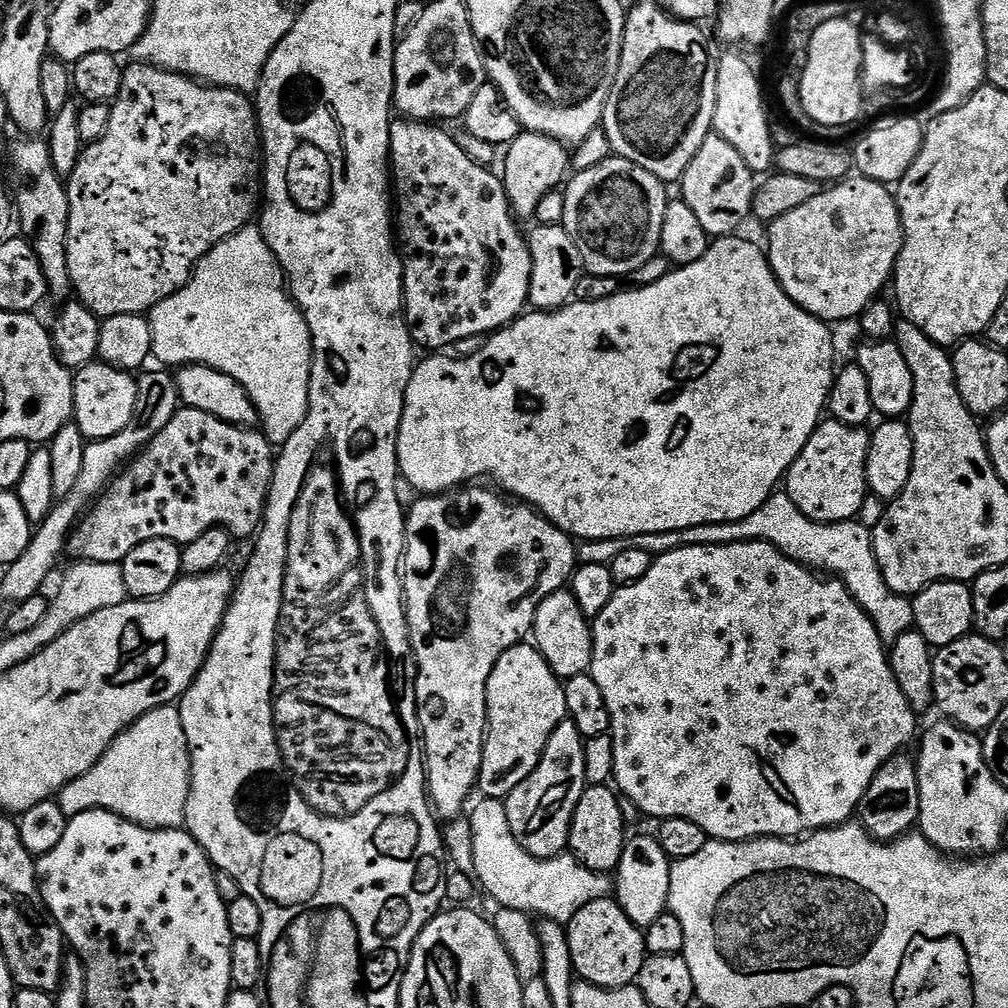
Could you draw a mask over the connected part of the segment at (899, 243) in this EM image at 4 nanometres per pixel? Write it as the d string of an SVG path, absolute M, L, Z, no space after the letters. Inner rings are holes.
M859 174L825 187L806 206L782 214L782 218L771 221L767 228L766 255L777 282L797 306L825 322L855 321L887 284L889 287L904 245L904 227L895 195L885 185Z

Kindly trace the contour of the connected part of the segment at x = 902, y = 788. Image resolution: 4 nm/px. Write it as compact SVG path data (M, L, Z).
M911 755L895 756L878 770L874 782L870 782L866 794L860 799L858 823L877 842L899 840L919 825L920 791L916 777L916 762Z

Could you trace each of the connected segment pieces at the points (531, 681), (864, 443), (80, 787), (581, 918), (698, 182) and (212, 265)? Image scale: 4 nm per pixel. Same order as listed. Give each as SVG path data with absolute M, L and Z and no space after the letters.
M521 642L514 645L510 650L506 650L506 654L502 654L502 658L498 658L498 662L490 674L490 682L486 686L486 706L488 707L488 730L484 738L484 757L482 758L482 766L480 767L478 788L479 791L484 791L481 793L485 797L493 800L504 800L515 788L522 786L522 782L526 782L526 778L530 778L530 774L534 774L534 770L546 750L546 742L550 742L550 734L554 734L554 730L561 722L569 719L564 684L560 677L554 674L554 670L546 662L546 658L540 653L539 648L533 646L531 643Z
M831 418L825 419L816 427L810 442L798 454L798 458L789 468L786 477L786 495L798 506L806 518L819 524L837 524L843 520L855 520L862 510L863 500L870 495L868 486L868 445L870 436L864 428L851 428Z
M163 704L160 708L155 708L146 713L142 718L134 721L123 734L113 742L106 750L106 754L102 754L102 758L98 758L98 762L94 766L90 766L90 770L86 770L86 774L82 774L82 778L74 778L74 782L70 782L66 787L58 793L58 803L64 815L71 818L89 812L95 808L101 808L107 812L118 814L124 820L128 820L132 824L138 824L142 828L184 828L184 811L186 810L186 802L190 794L190 754L188 753L188 743L186 742L186 730L182 730L182 718L180 717L179 707Z
M615 899L595 900L566 925L572 967L581 981L596 984L600 988L626 988L640 979L640 971L646 959L644 932L620 909Z
M710 134L706 138L706 142L702 142L702 146L698 146L698 154L694 154L694 162L690 162L690 166L686 166L684 178L678 184L679 195L686 202L686 206L690 206L690 210L694 210L698 223L702 226L702 230L706 230L709 238L731 236L739 233L740 227L752 216L752 203L758 187L757 181L752 180L755 180L754 174L750 170L750 166L746 166L746 162L742 162L742 154L738 154L738 150L734 150L734 146L730 146L730 142L726 142L720 136Z
M249 226L238 230L233 236L227 236L224 240L219 240L205 256L196 263L196 271L189 278L183 288L179 288L173 296L158 302L152 307L148 316L148 324L152 327L152 356L160 359L164 364L183 365L204 365L212 367L222 374L234 378L240 383L246 394L256 407L259 416L259 423L262 425L262 431L269 444L273 446L282 446L302 426L302 422L308 413L308 403L310 402L310 370L312 369L312 335L310 326L306 326L306 318L300 312L300 307L292 299L287 287L284 271L280 269L280 264L276 260L276 255L270 250L263 232L259 227Z

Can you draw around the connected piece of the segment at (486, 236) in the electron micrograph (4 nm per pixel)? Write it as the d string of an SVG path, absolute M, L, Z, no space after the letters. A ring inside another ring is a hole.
M396 118L392 121L390 130L390 180L394 185L394 228L398 233L398 248L402 253L404 265L404 319L408 322L408 333L413 341L428 350L444 350L447 344L460 344L463 340L472 340L475 336L487 337L489 334L500 331L525 315L529 307L528 291L530 290L530 274L532 273L532 259L528 249L525 233L515 224L513 213L506 210L508 195L504 192L504 182L483 164L474 163L458 146L455 135L450 131L443 132L443 127L433 126L428 122Z

